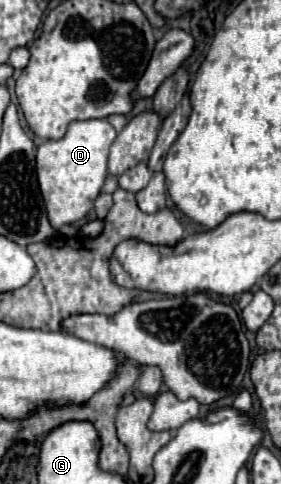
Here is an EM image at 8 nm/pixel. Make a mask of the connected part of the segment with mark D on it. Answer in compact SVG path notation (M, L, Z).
M102 118L72 122L64 138L46 140L44 144L40 144L36 154L36 176L46 204L48 220L56 230L64 224L80 222L94 208L94 200L108 176L106 160L114 138L116 130L108 120Z

